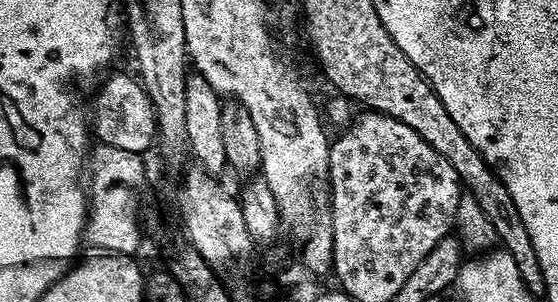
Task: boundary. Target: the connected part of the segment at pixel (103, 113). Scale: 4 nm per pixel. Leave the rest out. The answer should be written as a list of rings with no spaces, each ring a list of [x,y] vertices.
[[[115,72],[99,88],[95,101],[91,104],[89,120],[95,123],[93,136],[100,144],[117,146],[117,150],[146,153],[146,148],[156,143],[157,121],[155,107],[147,96],[147,91],[134,75],[126,76],[123,72]]]

